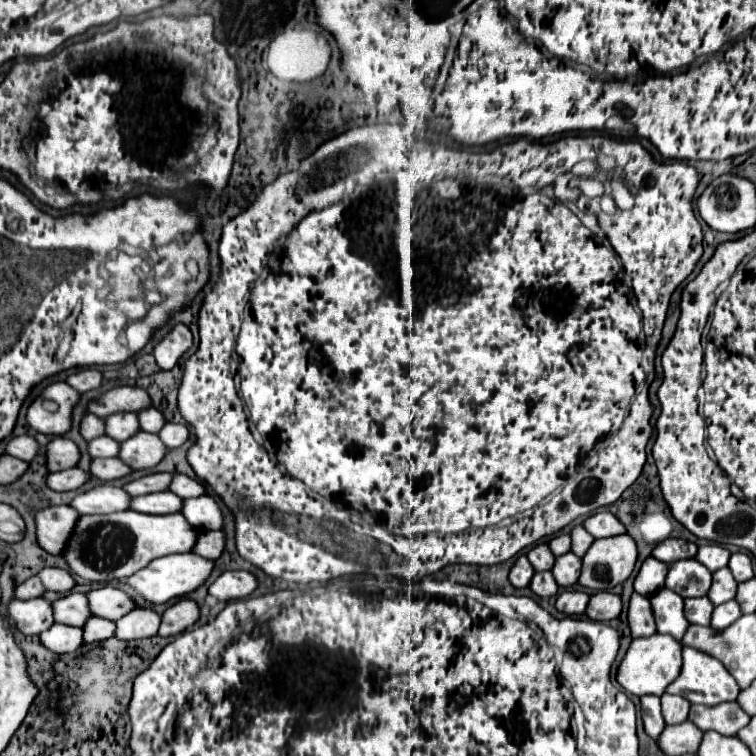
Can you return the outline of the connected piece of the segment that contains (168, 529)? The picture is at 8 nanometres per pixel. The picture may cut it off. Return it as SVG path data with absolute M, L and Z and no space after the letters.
M130 509L110 515L84 515L76 523L64 559L78 577L88 581L116 581L144 569L152 559L192 551L196 535L200 535L200 531L180 513L146 515Z

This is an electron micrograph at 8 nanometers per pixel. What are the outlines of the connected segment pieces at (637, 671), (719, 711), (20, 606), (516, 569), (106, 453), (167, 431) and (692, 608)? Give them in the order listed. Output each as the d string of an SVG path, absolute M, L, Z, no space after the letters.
M656 633L652 637L642 637L632 641L626 657L618 667L616 679L628 693L636 697L644 697L644 695L662 697L666 687L680 675L680 667L682 667L682 645L670 635Z
M720 703L714 707L708 705L692 705L688 719L702 731L716 731L720 735L732 737L742 727L748 725L750 715L742 711L738 703Z
M44 597L32 599L32 601L20 601L14 599L8 607L8 619L10 625L26 635L40 635L48 627L54 625L52 617L52 603Z
M520 555L510 571L510 583L514 587L528 587L532 581L532 575L534 575L534 567L530 565L530 561L524 555Z
M102 435L102 437L90 441L92 457L118 457L118 453L120 453L120 443L110 439L108 435Z
M166 423L164 429L160 431L160 439L168 449L176 449L182 443L186 443L190 437L190 431L186 425L176 425L176 423Z
M698 597L698 599L686 599L684 601L684 613L690 623L696 625L710 625L714 605L708 597Z

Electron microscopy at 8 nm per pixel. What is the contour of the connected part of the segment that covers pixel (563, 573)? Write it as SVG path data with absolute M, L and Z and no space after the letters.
M572 553L556 557L556 565L552 569L552 575L560 587L576 585L578 577L580 577L580 557L576 557Z

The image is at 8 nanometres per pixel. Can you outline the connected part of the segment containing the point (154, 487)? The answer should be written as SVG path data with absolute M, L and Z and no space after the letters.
M152 473L146 477L140 477L132 483L126 483L124 489L136 497L136 495L146 495L146 493L160 493L168 491L168 483L172 483L172 473Z

